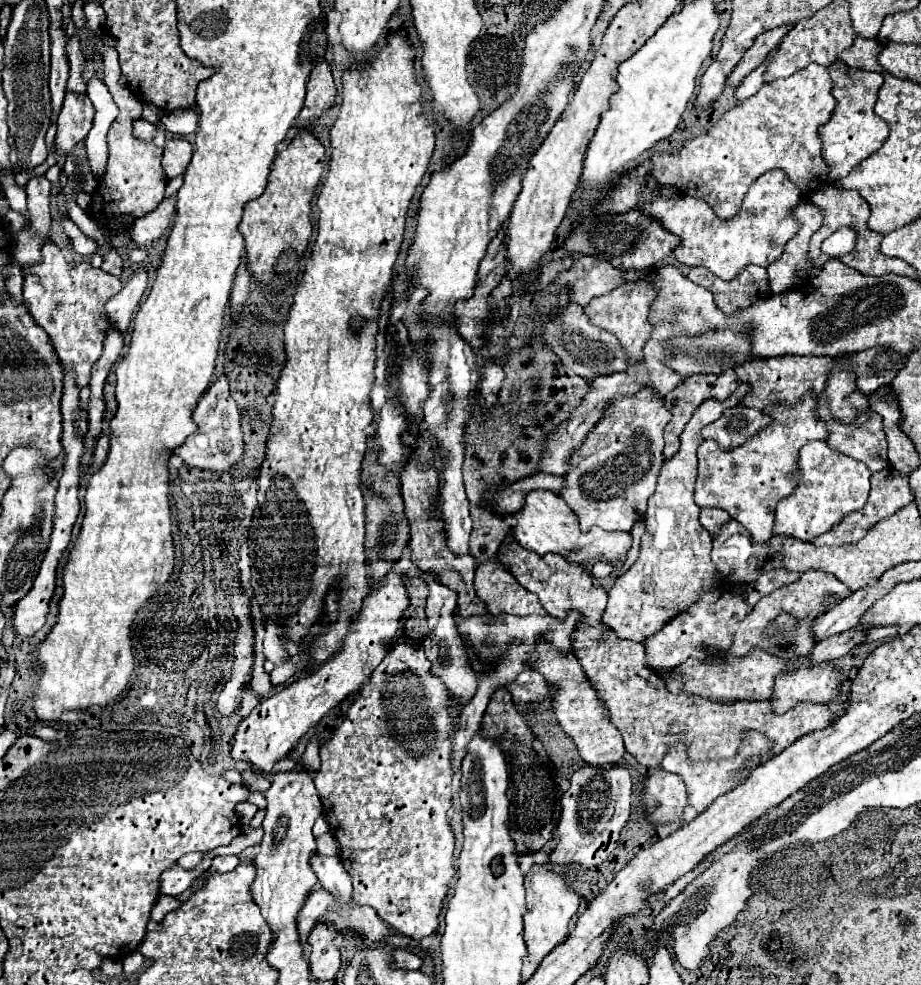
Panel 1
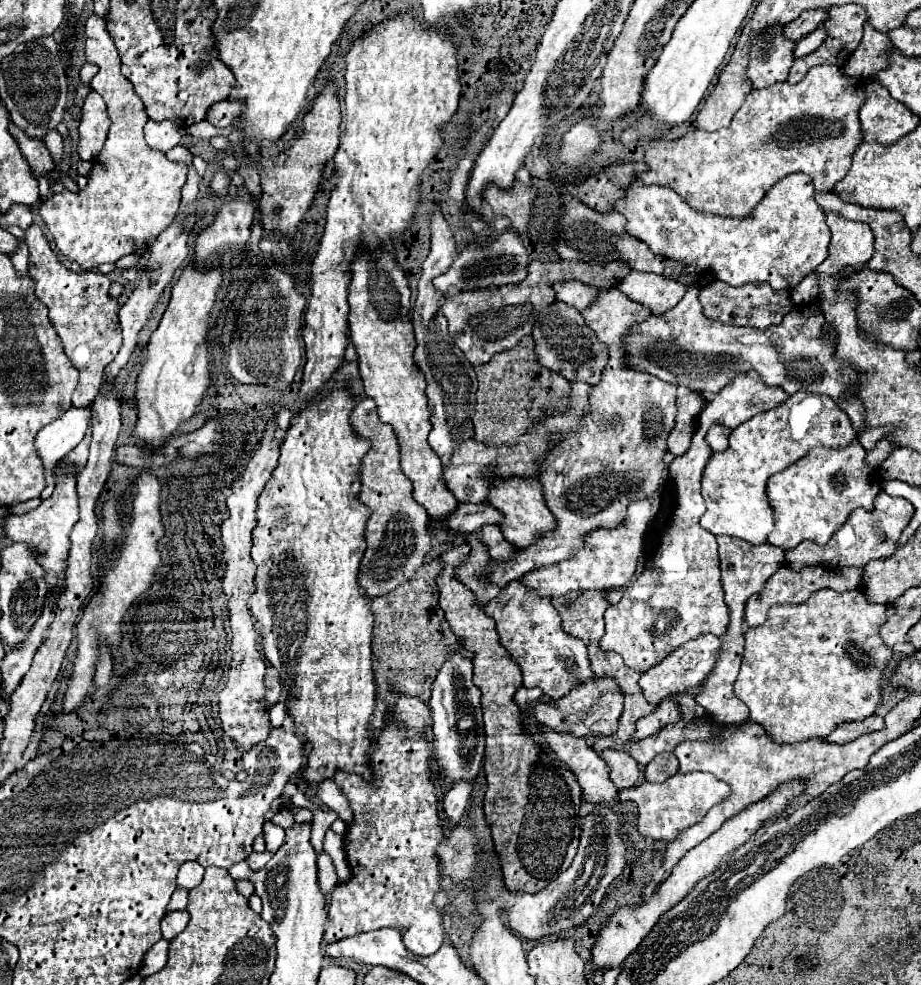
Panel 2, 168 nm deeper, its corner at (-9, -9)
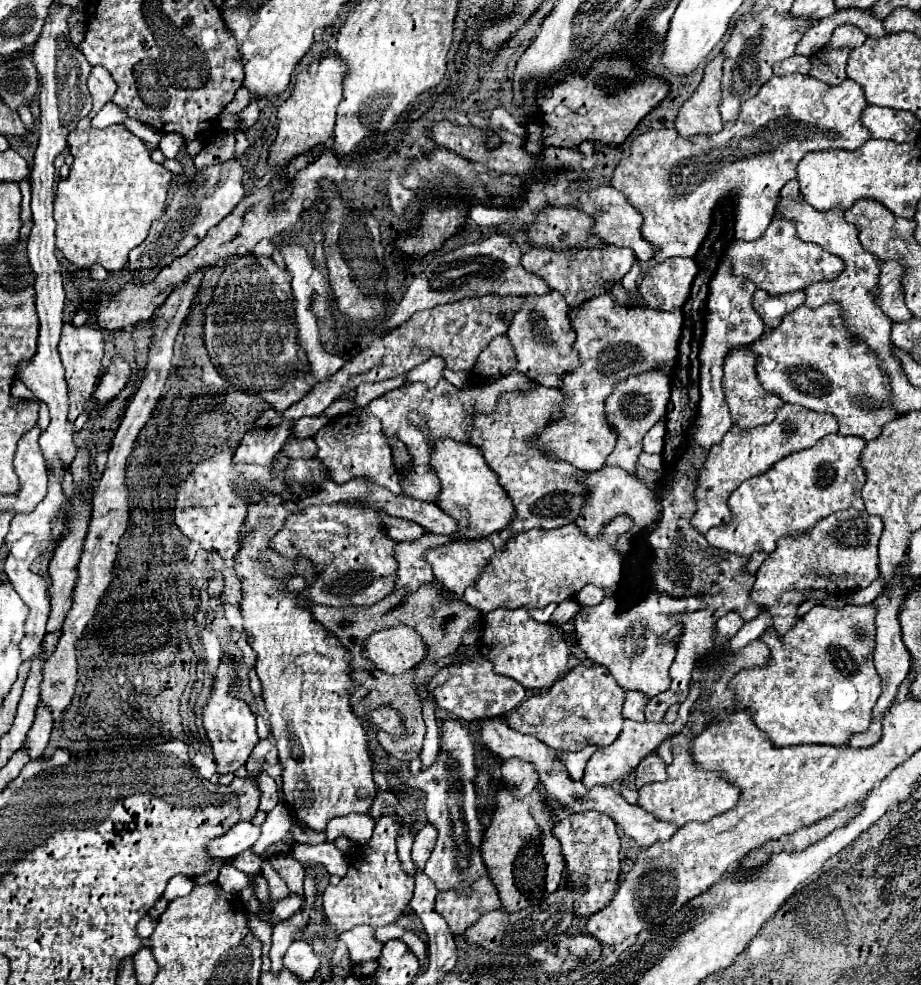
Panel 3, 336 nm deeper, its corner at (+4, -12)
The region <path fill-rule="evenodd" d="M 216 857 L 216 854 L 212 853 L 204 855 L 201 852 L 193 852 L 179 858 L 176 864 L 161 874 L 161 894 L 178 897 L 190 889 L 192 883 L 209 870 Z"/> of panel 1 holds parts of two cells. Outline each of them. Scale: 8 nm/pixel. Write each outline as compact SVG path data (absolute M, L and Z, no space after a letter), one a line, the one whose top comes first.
M193 852L189 854L185 854L185 856L178 859L177 864L182 866L184 869L192 868L193 866L197 866L200 861L204 858L204 853L201 852Z
M206 853L197 866L189 869L184 869L177 863L173 864L172 867L169 867L161 874L161 894L178 897L179 894L190 889L192 883L209 870L212 861L216 857L216 854Z

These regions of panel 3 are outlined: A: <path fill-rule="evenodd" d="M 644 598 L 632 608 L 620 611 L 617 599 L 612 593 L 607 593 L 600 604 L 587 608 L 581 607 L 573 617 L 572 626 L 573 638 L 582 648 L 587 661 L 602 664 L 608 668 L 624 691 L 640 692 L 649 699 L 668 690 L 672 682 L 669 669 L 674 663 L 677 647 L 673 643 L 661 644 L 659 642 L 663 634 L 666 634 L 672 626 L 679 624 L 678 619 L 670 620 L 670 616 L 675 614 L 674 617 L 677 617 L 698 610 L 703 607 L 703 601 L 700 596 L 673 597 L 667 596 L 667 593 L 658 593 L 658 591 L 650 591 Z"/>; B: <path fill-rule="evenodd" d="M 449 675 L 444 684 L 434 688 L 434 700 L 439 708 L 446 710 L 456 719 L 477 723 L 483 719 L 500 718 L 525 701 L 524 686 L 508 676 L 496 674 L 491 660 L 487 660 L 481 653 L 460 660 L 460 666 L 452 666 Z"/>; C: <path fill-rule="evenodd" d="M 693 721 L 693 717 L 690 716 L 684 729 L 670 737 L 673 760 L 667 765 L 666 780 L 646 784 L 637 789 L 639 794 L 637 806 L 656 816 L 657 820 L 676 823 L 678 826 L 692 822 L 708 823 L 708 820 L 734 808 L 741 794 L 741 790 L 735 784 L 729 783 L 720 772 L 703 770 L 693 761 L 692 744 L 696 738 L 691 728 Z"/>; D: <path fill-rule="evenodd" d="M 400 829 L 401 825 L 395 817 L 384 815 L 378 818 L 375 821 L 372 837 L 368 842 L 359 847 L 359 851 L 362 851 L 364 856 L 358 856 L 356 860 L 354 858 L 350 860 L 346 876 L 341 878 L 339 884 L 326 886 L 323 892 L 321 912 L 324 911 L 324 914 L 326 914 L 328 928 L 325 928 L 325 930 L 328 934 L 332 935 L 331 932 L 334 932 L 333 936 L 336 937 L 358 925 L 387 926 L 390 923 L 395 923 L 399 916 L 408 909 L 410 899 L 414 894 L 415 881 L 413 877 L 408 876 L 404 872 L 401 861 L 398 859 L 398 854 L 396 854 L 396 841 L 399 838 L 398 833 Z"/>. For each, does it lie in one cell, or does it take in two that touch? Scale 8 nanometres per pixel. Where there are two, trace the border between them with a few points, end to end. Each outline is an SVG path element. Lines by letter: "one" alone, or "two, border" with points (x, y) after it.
A: one
B: one
C: one
D: one

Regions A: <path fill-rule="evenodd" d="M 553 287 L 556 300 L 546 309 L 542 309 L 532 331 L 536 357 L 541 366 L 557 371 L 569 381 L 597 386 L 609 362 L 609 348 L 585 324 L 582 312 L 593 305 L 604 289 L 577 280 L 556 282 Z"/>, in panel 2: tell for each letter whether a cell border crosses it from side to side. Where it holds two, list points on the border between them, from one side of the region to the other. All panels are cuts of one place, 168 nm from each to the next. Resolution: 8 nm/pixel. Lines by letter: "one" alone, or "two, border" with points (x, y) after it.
A: two, border (556, 300), (561, 300), (568, 306), (572, 306), (581, 312)

